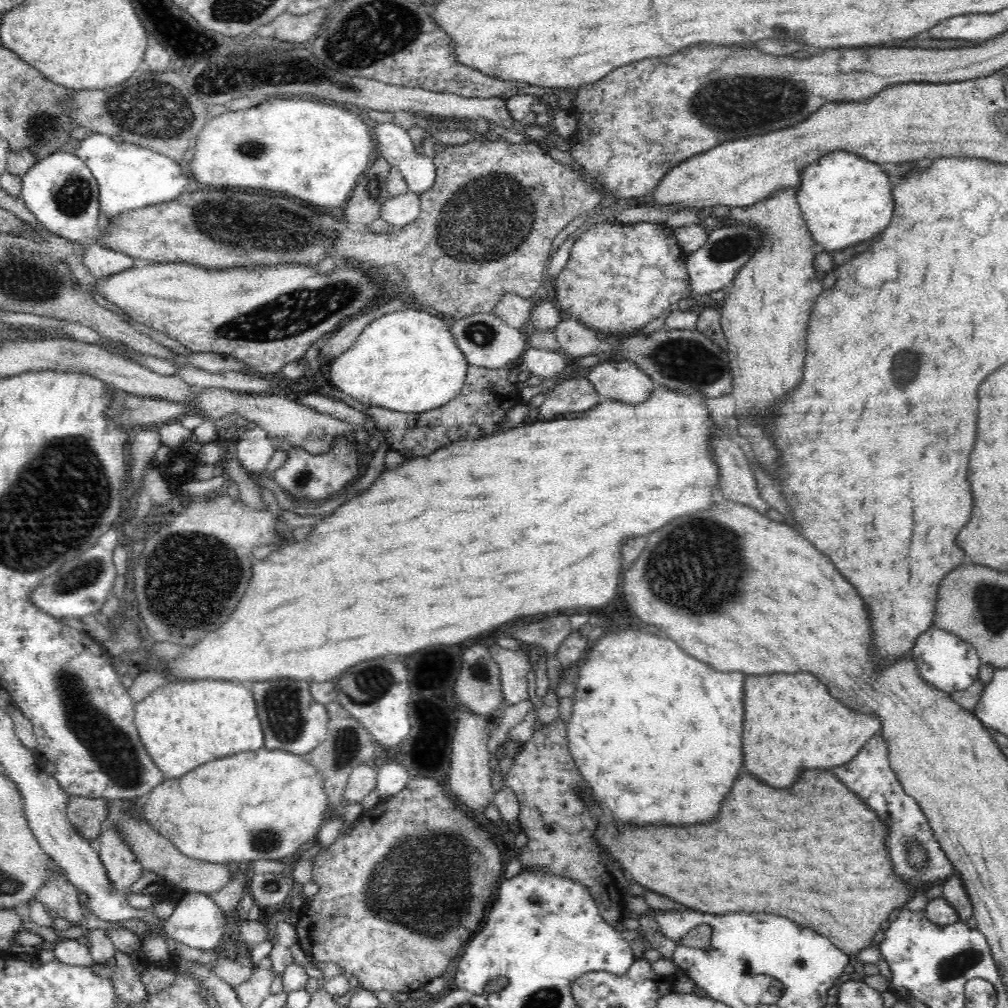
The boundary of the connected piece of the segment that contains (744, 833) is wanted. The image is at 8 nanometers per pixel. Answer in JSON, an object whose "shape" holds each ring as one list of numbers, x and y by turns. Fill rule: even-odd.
{"shape":[[808,770,800,774,798,782,788,790,770,788,754,776,740,776,722,804,718,820,712,824,688,828,622,828,622,834,618,836,600,828,594,832,594,839,624,870,630,872,638,884,664,894,670,900,708,914,768,912,786,916,826,936,838,946,838,950,854,958,872,946,872,938,890,914,916,894,916,886,894,874,890,852,886,850,888,834,884,832,888,832,888,828,878,814,874,814,862,798,854,796,854,792,850,792,830,770],[808,824,812,824,810,830,816,830,810,832,814,834,814,844,804,844,802,840,804,834,808,834,804,832]]}

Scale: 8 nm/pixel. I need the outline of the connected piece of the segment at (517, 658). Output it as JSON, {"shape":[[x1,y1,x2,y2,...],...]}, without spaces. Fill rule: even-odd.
{"shape":[[496,643,488,646,493,659,500,665,502,695,507,706,518,704,528,696,527,673,531,670,527,648,522,645,518,651,504,649]]}

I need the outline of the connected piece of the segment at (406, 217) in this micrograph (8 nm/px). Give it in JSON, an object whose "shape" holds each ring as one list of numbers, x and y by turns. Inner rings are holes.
{"shape":[[408,191,400,196,388,198,380,208,380,218,388,222,393,228,401,229,414,222,420,212,420,195]]}

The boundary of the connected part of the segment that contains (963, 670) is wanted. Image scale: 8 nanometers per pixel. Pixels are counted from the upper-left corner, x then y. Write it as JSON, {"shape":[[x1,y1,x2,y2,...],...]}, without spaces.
{"shape":[[936,626,930,627,917,638,912,650,912,659,918,665,918,673,926,683,946,693,966,690,975,680,979,679,979,670,983,660,980,660,977,650,968,642,950,631]]}

